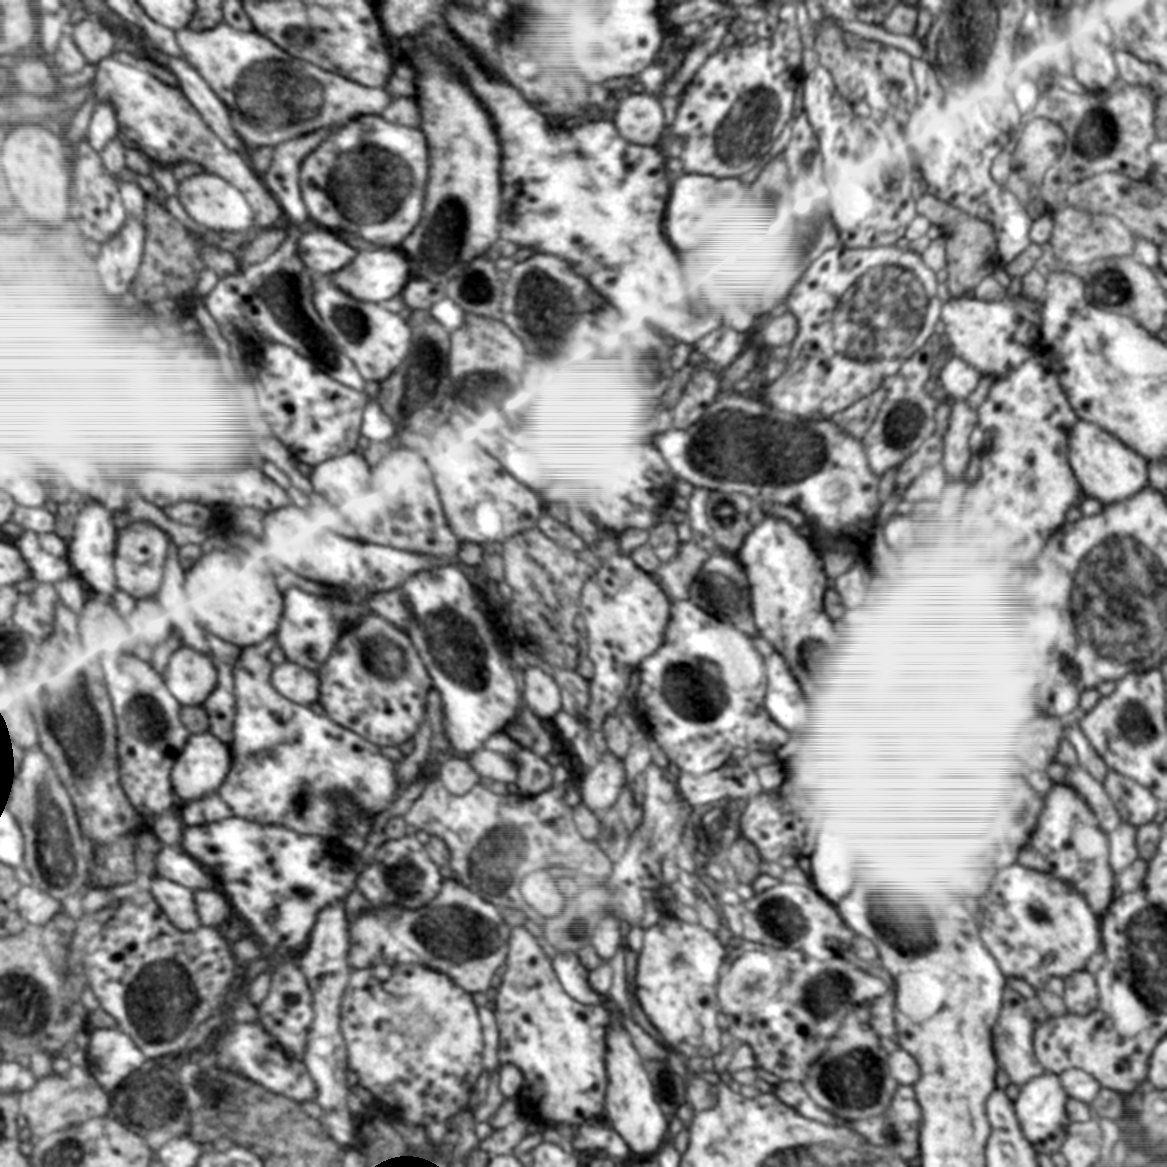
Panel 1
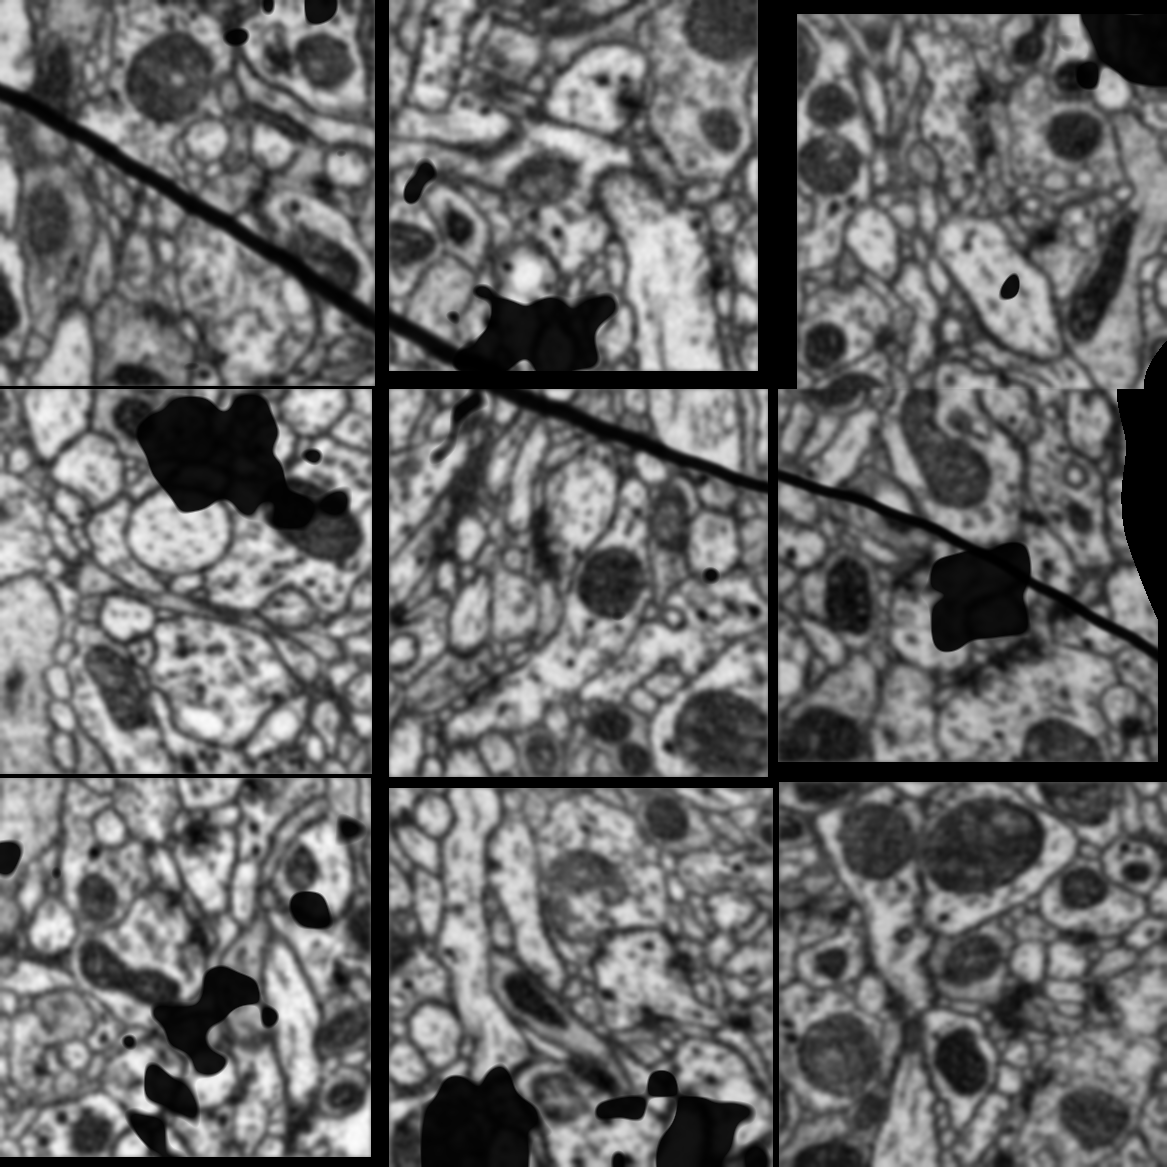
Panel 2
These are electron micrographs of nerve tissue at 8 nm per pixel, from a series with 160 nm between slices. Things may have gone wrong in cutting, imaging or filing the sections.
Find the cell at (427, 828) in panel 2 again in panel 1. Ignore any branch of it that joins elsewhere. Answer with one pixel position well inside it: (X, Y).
(539, 890)

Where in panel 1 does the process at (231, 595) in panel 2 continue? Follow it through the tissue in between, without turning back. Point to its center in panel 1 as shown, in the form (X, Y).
(312, 623)

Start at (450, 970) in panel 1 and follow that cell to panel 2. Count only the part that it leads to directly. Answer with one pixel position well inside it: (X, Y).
(394, 887)

